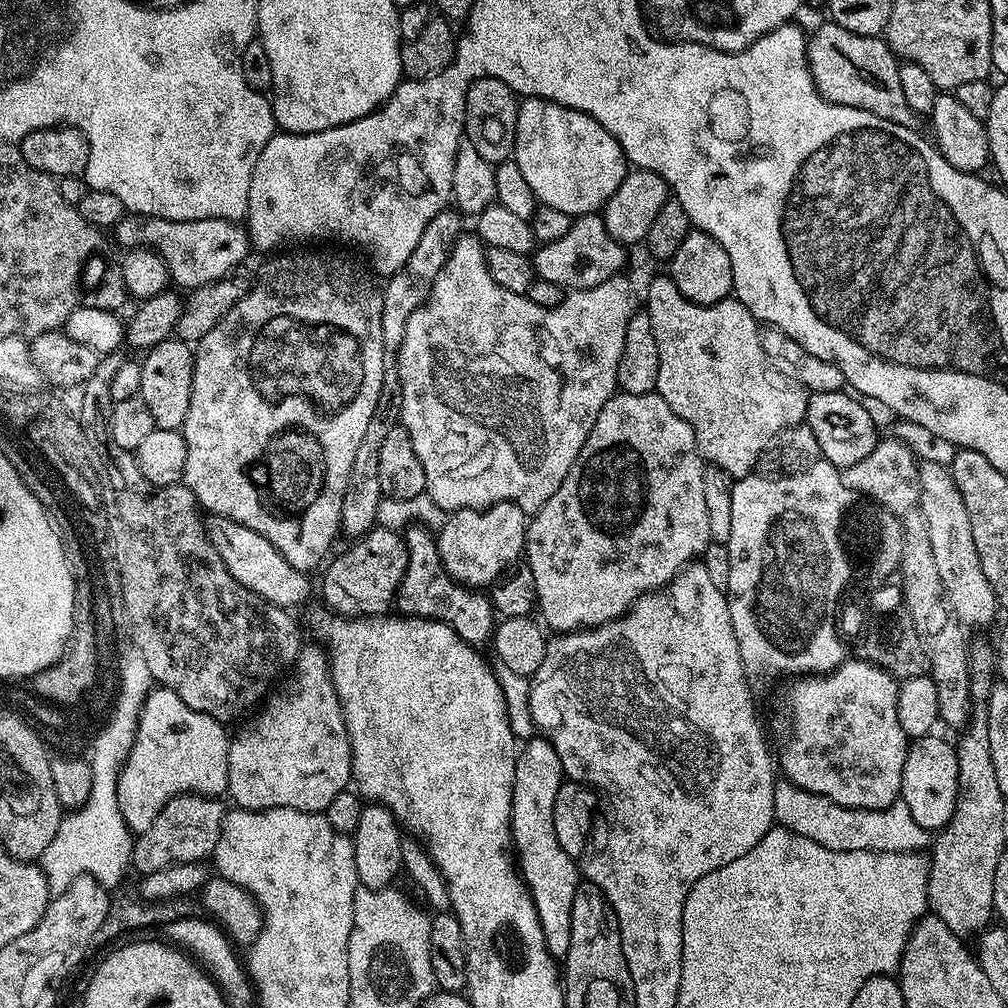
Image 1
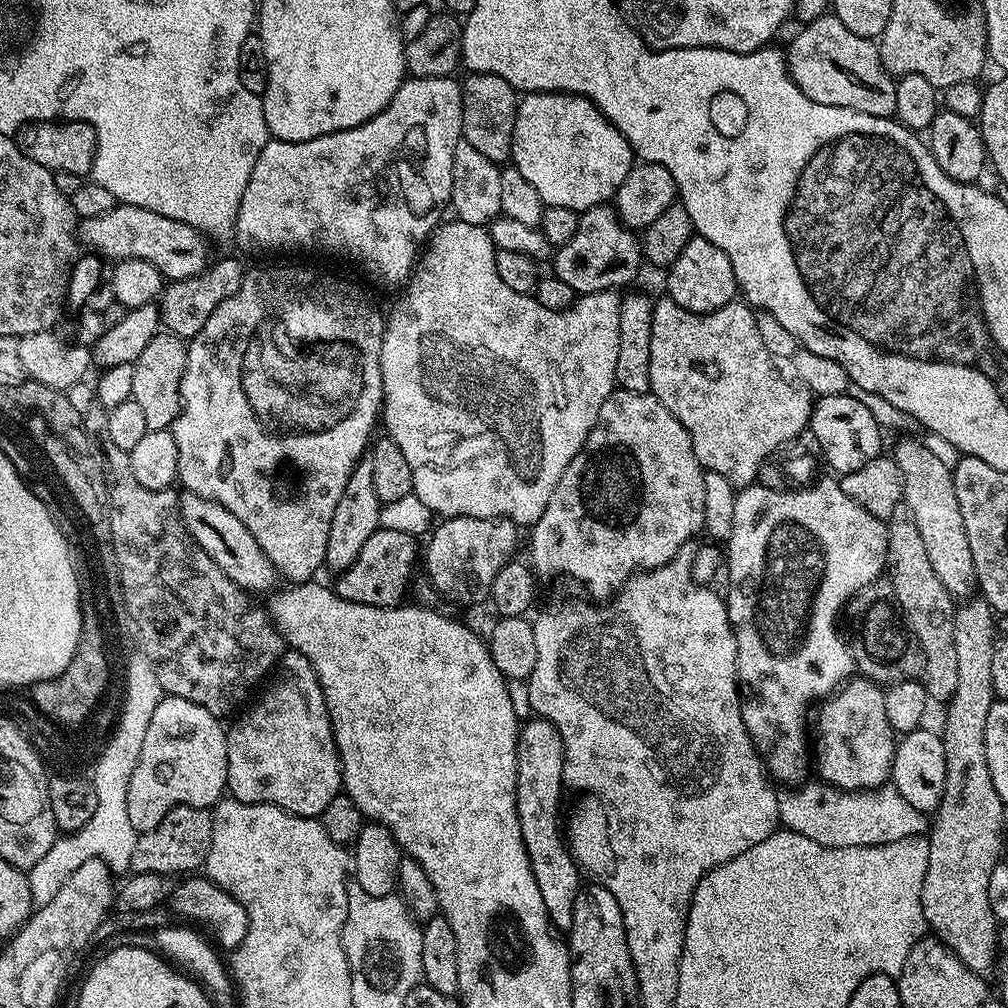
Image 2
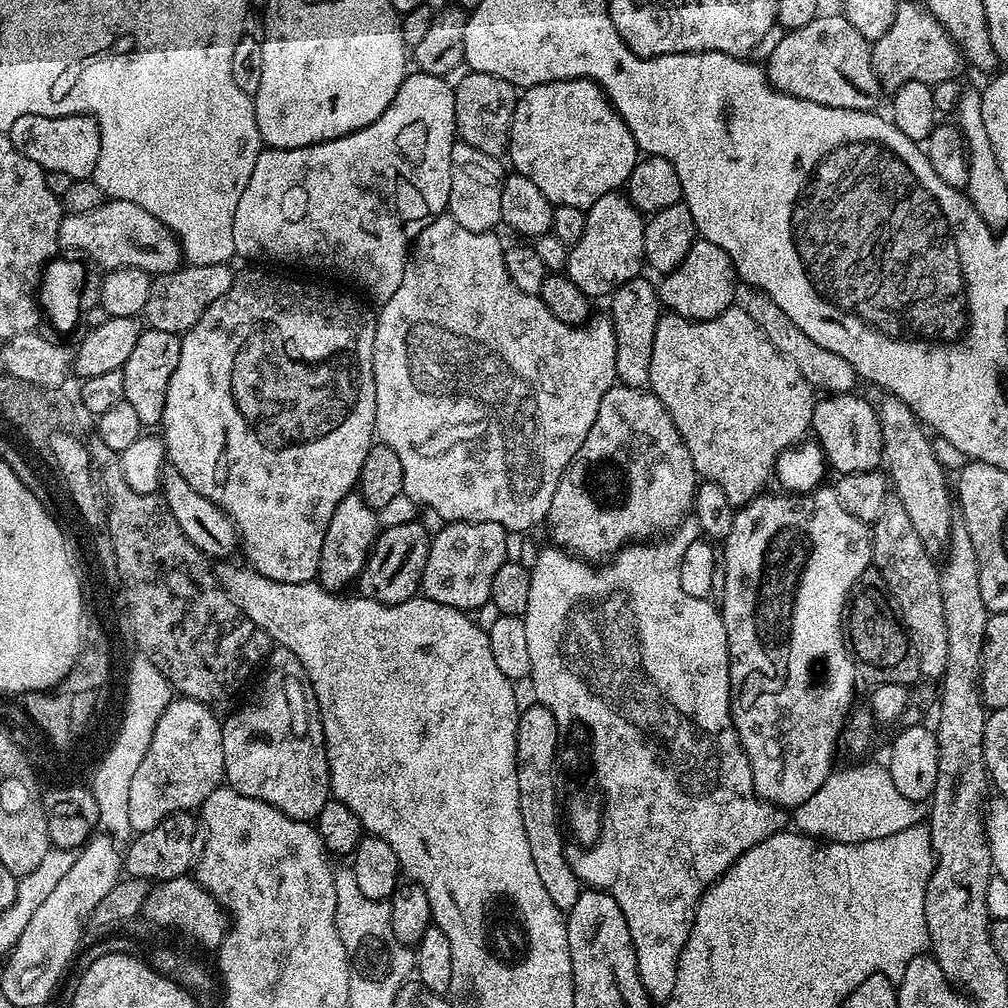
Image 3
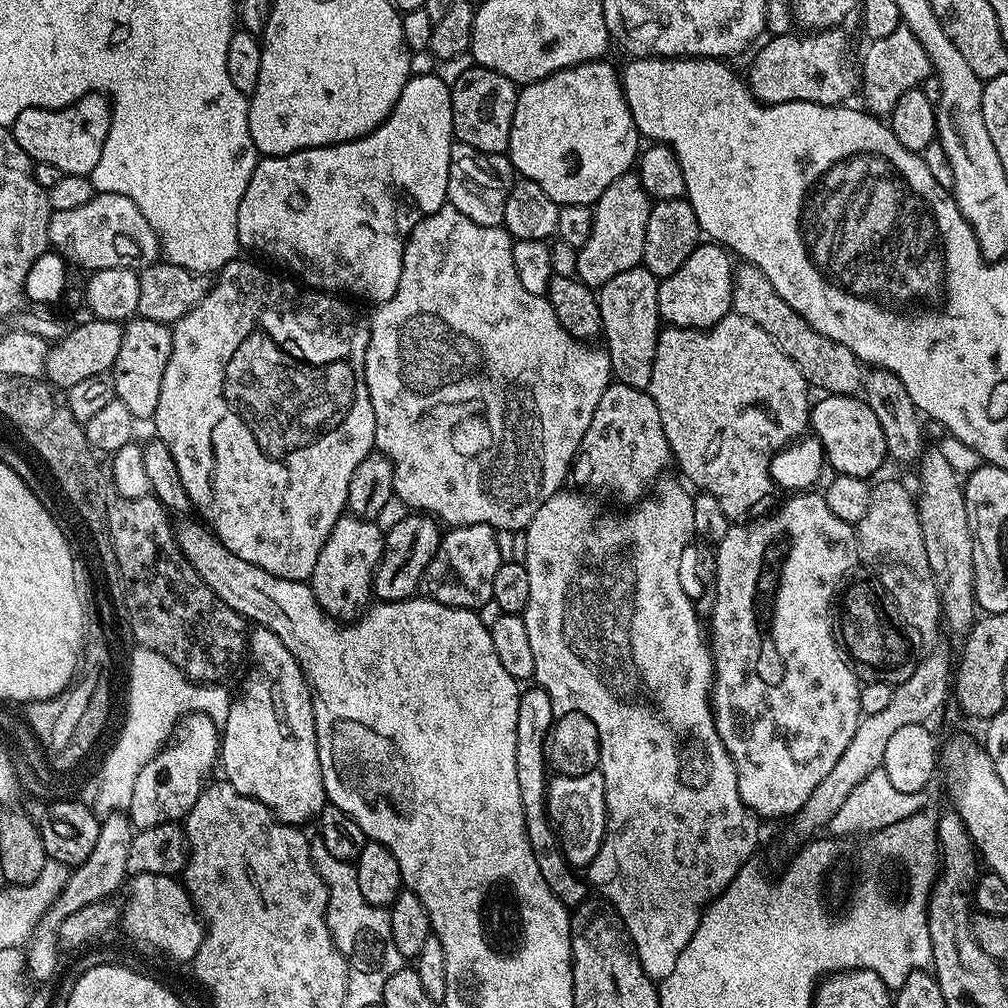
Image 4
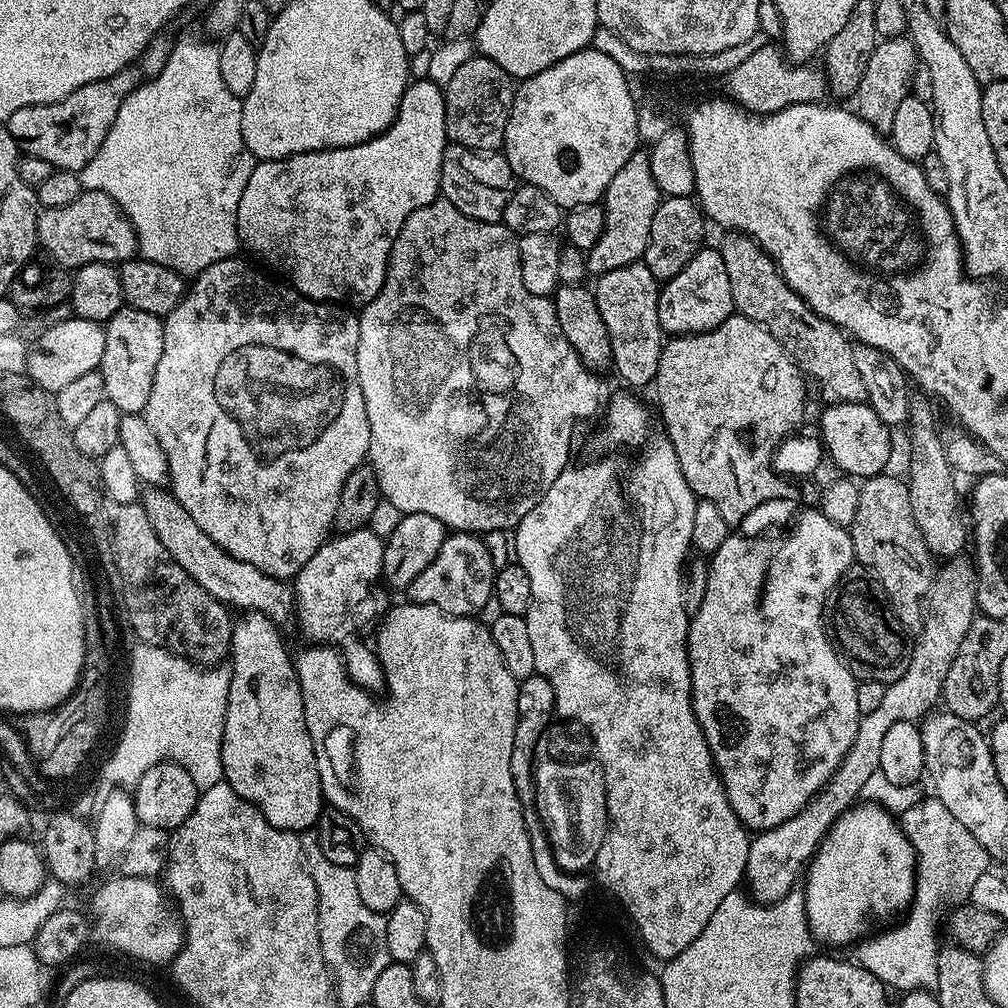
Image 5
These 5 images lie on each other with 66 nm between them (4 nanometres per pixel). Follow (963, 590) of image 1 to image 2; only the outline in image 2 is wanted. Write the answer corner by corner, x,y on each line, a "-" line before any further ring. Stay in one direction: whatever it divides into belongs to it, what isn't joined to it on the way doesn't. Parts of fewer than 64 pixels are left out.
919,439
898,441
894,459
902,474
907,515
918,526
918,534
922,534
922,546
926,546
926,558
930,558
934,574
938,574
942,586
954,598
971,597
977,587
976,567
970,554
970,538
966,538
966,526
962,522
962,510
958,510
958,494
954,494
952,469

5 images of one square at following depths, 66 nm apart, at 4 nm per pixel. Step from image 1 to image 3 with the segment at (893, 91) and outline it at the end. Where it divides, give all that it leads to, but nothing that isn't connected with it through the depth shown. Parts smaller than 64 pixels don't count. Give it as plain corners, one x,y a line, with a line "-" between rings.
817,14
808,25
787,31
766,59
766,71
773,88
787,96
855,112
879,109
882,89
878,74
874,74
872,44
843,14

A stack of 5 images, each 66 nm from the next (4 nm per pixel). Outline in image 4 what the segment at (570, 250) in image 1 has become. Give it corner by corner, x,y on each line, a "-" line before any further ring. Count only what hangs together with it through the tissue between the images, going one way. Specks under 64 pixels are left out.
629,174
610,182
592,208
593,229
586,244
578,249
575,277
588,288
599,290
610,278
622,270
641,267
646,242
646,222
650,218
653,201
646,194
639,175

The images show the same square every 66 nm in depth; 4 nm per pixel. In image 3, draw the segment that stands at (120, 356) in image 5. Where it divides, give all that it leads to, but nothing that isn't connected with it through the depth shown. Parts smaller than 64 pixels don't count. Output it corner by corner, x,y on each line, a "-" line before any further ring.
145,327
140,333
130,358
126,358
122,369
122,386
124,401
138,414
138,422
148,430
161,423
166,406
166,386
170,386
170,378
174,374
174,366
178,366
180,353
180,336
175,332
154,330

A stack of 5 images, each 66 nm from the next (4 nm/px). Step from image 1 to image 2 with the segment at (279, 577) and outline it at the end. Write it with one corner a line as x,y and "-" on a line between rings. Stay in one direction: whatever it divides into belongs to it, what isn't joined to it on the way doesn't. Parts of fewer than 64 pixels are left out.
181,491
179,497
180,517
186,530
194,538
194,542
198,542
198,546
202,546
202,550
206,550
206,554
210,554
214,562
218,562
218,566
238,587
249,594
268,594
277,587
278,573
274,562
266,558
262,546
258,546
254,534
246,530
242,518
234,518
234,514
226,510
226,506
193,492

